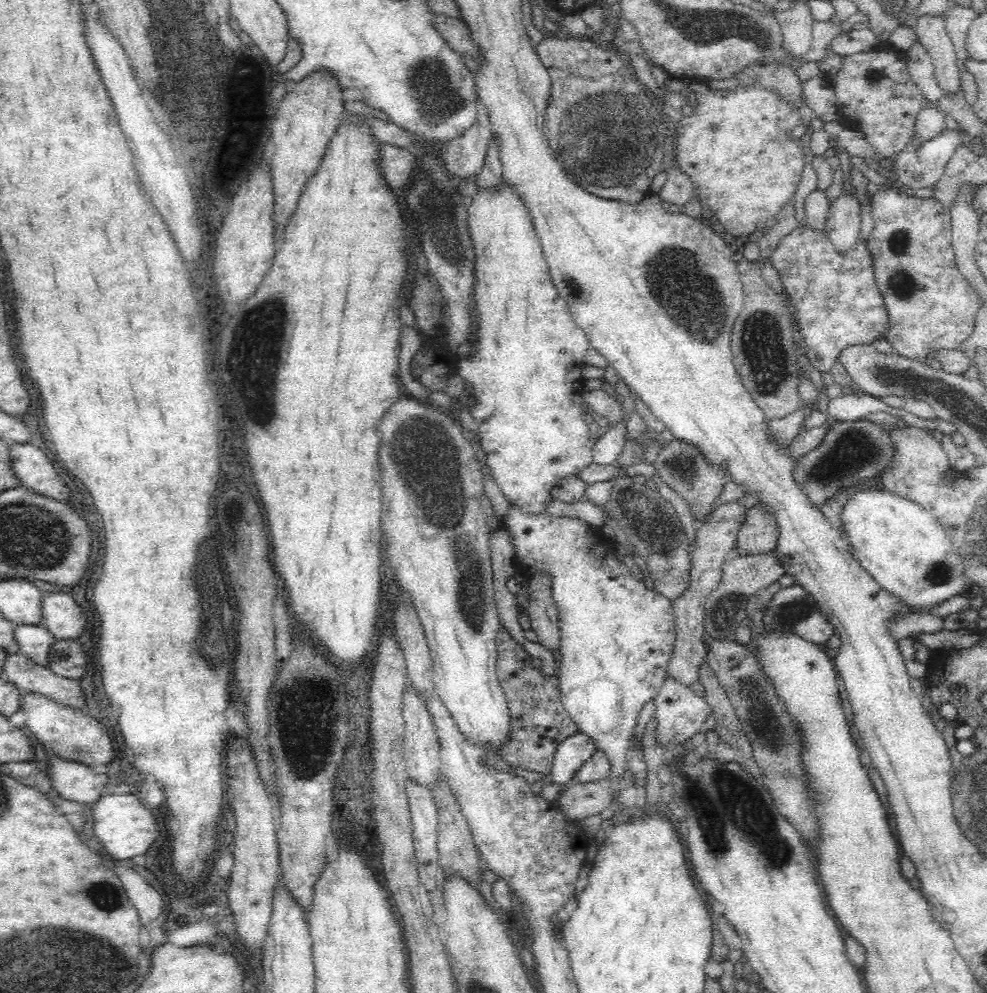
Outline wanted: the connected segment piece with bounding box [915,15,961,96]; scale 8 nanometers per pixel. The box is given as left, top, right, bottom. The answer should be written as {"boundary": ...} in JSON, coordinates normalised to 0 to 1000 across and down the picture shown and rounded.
{"boundary":[[[944,15],[934,16],[930,18],[927,32],[930,43],[943,54],[951,88],[963,97],[973,93],[973,72],[969,63],[969,52],[955,19]]]}

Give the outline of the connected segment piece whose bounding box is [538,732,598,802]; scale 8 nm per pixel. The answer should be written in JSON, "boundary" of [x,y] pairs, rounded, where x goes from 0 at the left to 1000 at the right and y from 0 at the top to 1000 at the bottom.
{"boundary":[[[586,737],[567,747],[559,765],[558,789],[545,793],[548,803],[561,808],[563,803],[578,791],[584,775],[604,756],[606,756],[604,748],[600,747],[592,737]]]}

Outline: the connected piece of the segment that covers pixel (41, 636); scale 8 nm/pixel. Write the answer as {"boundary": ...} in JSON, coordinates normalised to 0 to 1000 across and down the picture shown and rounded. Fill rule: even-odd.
{"boundary":[[[18,629],[14,634],[14,644],[22,659],[28,661],[36,669],[46,672],[49,670],[49,657],[57,642],[45,629]]]}

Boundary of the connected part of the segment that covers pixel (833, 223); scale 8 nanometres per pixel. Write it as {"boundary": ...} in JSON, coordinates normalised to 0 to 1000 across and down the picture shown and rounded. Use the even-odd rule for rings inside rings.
{"boundary":[[[857,190],[840,207],[835,233],[852,256],[861,254],[870,241],[871,208],[867,196]]]}

